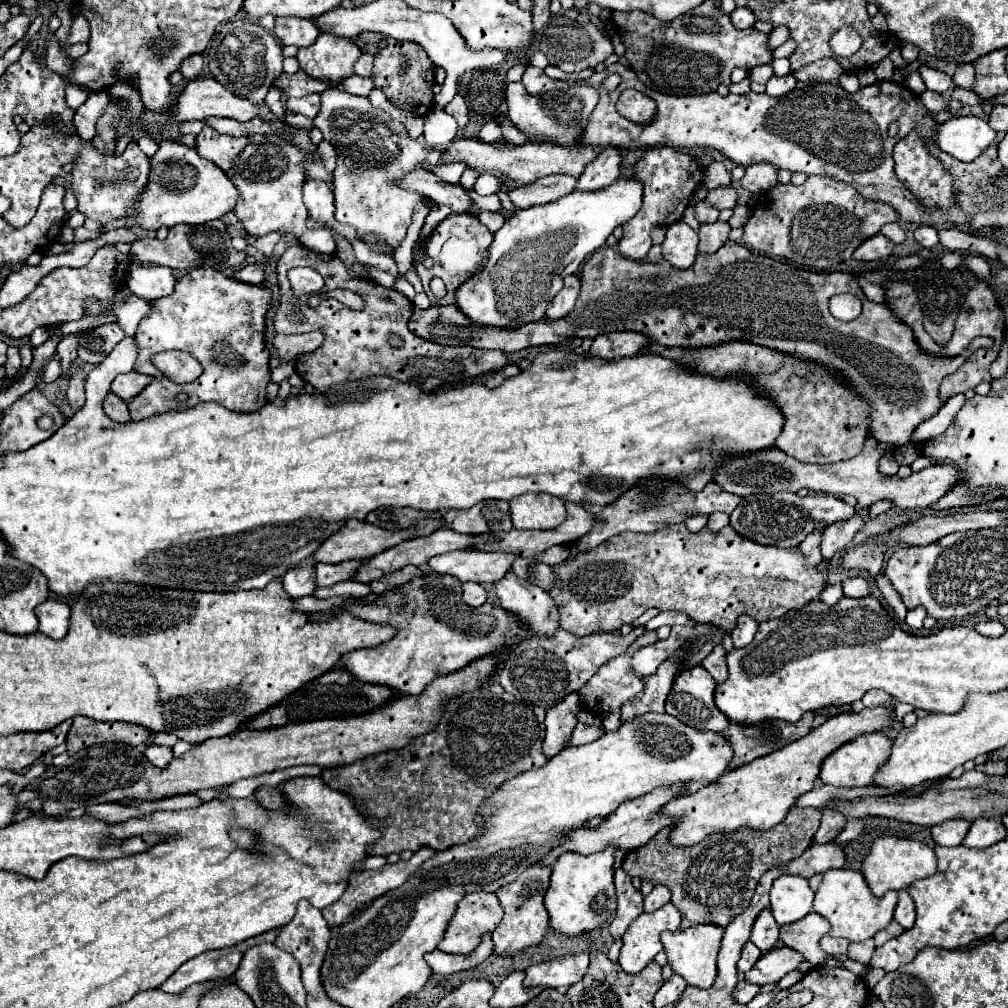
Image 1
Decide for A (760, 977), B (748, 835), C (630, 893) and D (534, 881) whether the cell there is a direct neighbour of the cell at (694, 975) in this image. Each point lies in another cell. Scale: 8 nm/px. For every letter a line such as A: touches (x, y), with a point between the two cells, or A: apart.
A: apart
B: touches (703, 923)
C: apart
D: apart

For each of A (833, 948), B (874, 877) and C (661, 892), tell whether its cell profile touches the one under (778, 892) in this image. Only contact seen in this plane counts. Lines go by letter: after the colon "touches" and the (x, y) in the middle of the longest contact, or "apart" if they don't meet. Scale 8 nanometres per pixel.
A: apart
B: apart
C: apart

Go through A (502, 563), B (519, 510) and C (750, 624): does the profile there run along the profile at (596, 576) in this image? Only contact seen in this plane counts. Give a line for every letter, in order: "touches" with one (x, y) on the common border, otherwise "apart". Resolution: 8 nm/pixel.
A: apart
B: apart
C: touches (744, 615)

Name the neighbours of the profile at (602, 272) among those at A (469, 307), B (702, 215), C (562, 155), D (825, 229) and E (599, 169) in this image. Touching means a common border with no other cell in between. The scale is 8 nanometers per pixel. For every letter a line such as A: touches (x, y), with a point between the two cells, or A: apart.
A: touches (493, 324)
B: apart
C: apart
D: touches (797, 265)
E: apart

